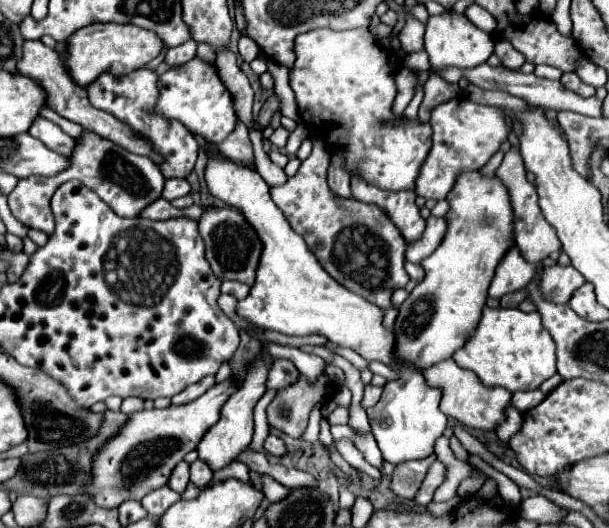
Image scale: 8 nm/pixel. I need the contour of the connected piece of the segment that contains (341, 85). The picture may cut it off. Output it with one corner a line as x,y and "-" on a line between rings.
318,28
296,36
294,52
296,62
290,70
290,88
296,94
298,112
308,132
318,140
326,140
324,144
330,144
334,152
344,156
344,168
348,168
350,176
356,174
364,182
384,190
412,190
420,164
430,150
432,126
418,118
408,120
406,116
392,112
396,98
396,68
390,62
390,52
384,50
378,40
374,40
368,28
354,28
344,32

